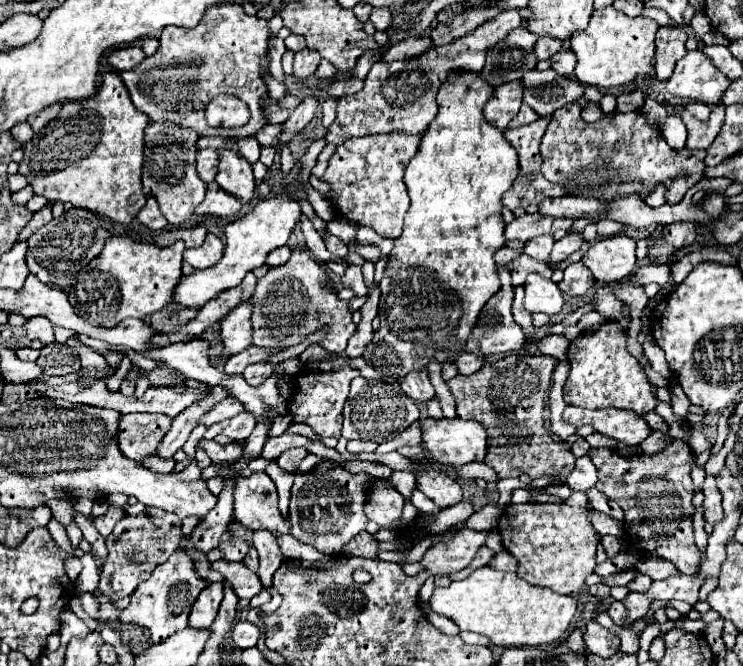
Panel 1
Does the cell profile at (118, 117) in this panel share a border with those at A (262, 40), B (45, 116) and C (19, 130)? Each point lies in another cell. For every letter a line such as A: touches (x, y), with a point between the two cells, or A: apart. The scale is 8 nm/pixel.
A: touches (132, 100)
B: touches (49, 122)
C: touches (29, 140)

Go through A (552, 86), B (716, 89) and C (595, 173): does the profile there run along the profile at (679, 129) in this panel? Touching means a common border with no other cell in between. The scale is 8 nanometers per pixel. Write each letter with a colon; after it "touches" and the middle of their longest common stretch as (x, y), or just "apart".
A: apart
B: apart
C: touches (669, 144)

